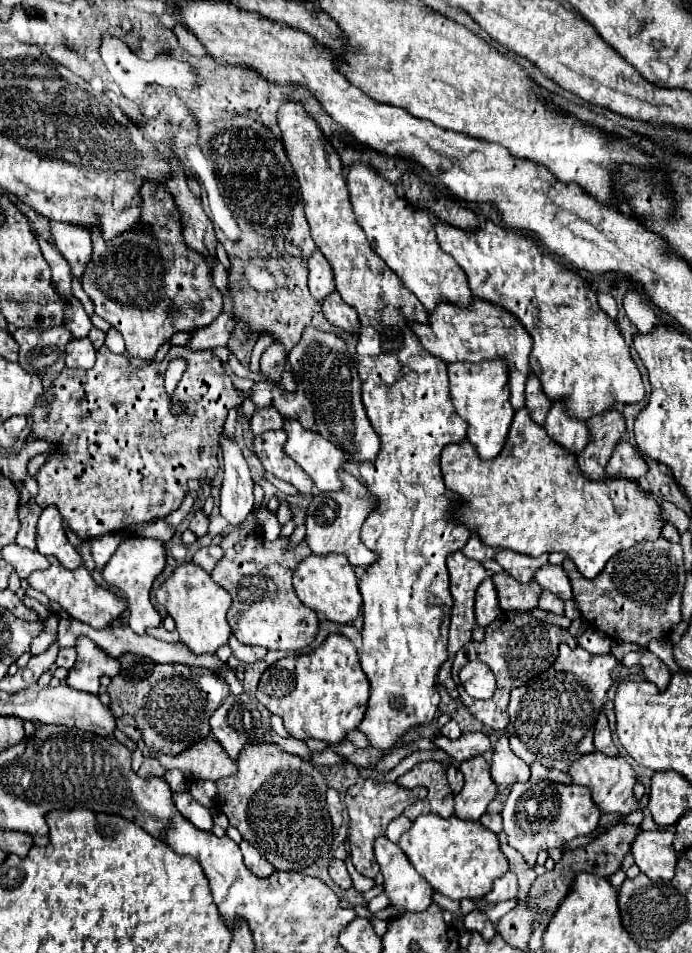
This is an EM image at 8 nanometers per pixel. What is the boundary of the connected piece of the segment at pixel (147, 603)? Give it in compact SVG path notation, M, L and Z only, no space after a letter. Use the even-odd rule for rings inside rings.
M127 536L119 548L115 550L115 554L111 556L111 560L107 562L107 566L103 568L103 578L109 586L119 588L121 594L127 598L129 602L129 628L135 630L135 634L145 634L145 630L151 624L161 624L161 616L159 612L153 608L151 600L149 600L149 590L151 584L155 580L155 576L163 570L165 566L165 548L163 542L159 540L151 540L151 538L139 538L139 536Z

